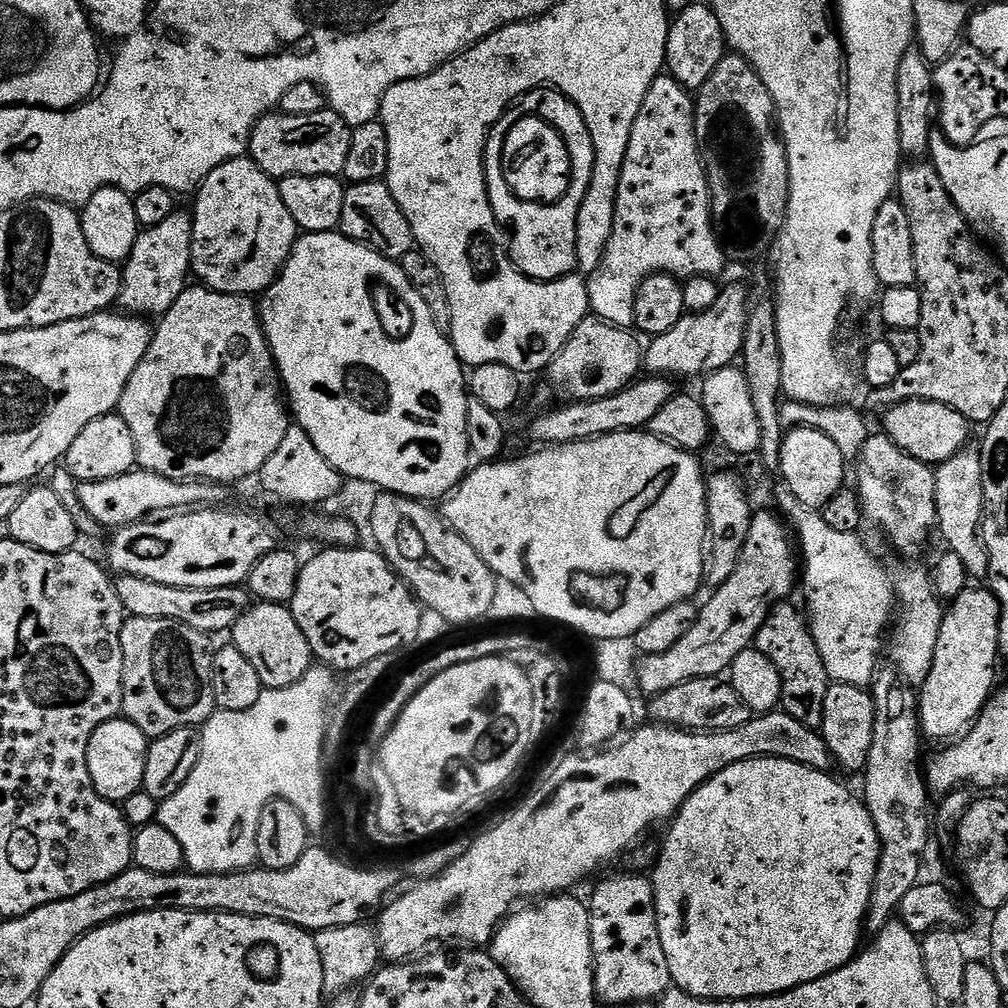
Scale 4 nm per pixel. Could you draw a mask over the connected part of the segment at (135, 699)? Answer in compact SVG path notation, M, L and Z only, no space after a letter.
M125 619L122 626L123 719L150 738L170 730L203 726L217 711L212 685L212 654L209 633L199 632L177 620Z

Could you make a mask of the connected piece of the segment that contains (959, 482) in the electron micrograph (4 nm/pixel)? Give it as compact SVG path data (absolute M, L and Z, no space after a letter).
M969 446L935 469L936 528L945 540L947 551L958 554L969 577L976 582L987 581L990 554L984 545L984 495L982 494L982 458L975 447Z

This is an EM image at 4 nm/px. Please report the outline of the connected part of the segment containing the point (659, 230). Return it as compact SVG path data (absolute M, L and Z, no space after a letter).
M661 74L654 78L650 90L646 94L646 102L634 122L634 130L630 138L630 146L626 154L626 162L622 166L622 178L618 186L618 202L616 203L616 217L614 218L614 230L610 234L610 242L604 251L604 257L600 259L600 265L587 277L588 281L588 307L593 317L599 318L605 324L614 324L618 328L631 329L636 323L634 318L634 306L636 305L636 295L638 286L648 276L653 276L659 272L666 272L670 276L677 278L687 278L689 276L710 276L719 277L719 272L726 265L726 253L724 245L720 242L720 237L716 234L716 226L712 222L712 195L710 186L706 178L704 163L700 157L700 147L696 137L696 102L693 93L689 89L683 88L673 76Z

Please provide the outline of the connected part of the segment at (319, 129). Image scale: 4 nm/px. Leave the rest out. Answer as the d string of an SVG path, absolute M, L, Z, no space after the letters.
M273 110L267 116L263 116L254 126L252 137L248 140L248 152L250 159L252 159L258 167L265 172L266 175L273 178L283 178L285 176L335 176L339 177L343 173L346 166L346 153L350 150L350 138L352 137L352 129L349 128L348 123L344 121L341 116L331 110L325 110L318 114L306 114L305 116L288 116L285 112Z

